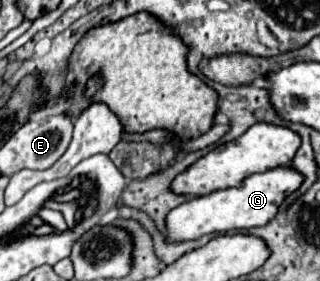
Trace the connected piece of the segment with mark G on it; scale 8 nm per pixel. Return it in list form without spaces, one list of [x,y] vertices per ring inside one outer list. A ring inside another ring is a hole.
[[[272,168],[248,176],[238,188],[224,188],[206,196],[188,198],[166,216],[166,242],[184,242],[202,238],[206,234],[226,234],[232,230],[264,226],[276,216],[278,206],[284,202],[284,198],[300,188],[302,180],[302,174],[292,168]]]

